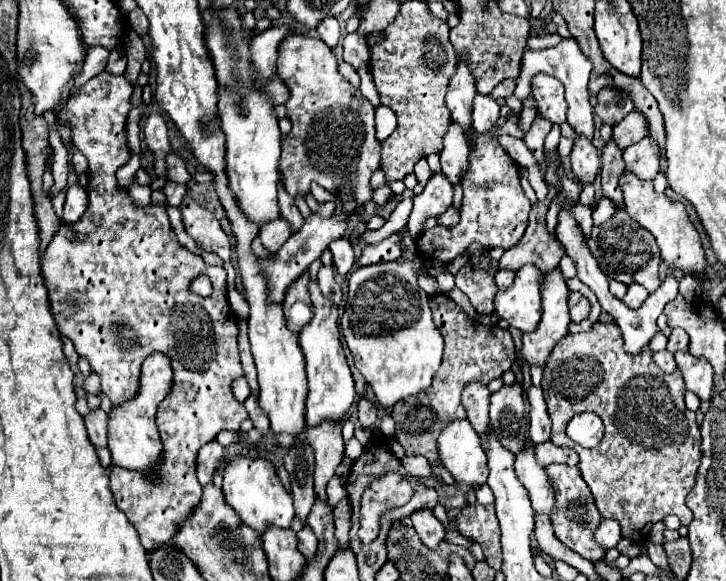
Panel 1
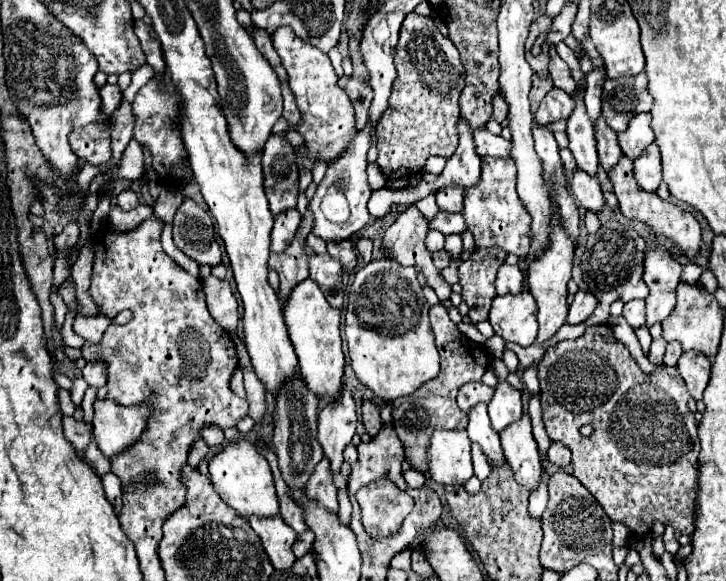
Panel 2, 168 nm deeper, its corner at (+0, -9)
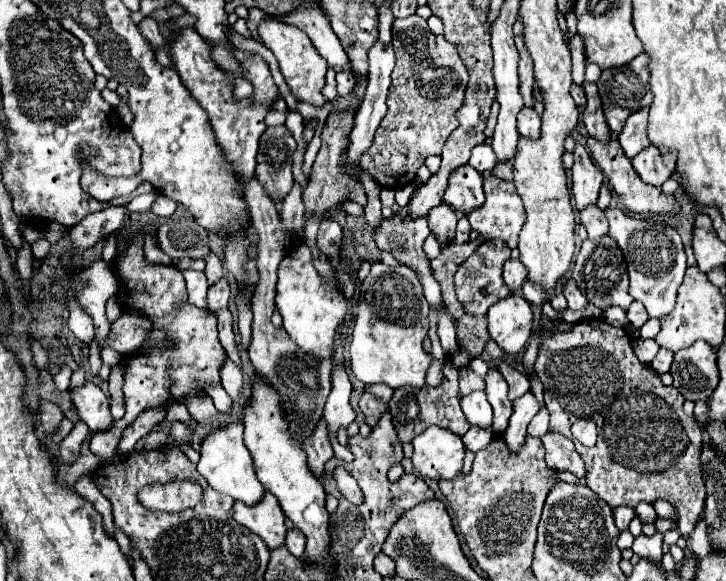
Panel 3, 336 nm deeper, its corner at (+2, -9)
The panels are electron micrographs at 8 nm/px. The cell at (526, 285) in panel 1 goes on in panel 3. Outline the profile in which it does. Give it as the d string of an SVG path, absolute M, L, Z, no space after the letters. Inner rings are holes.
M517 294L493 304L487 312L487 322L491 338L507 354L521 352L533 334L531 304Z

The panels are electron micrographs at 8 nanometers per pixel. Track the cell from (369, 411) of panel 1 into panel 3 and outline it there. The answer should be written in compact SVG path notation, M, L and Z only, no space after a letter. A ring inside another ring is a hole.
M365 392L365 394L361 396L359 408L361 408L363 416L365 416L365 424L371 426L371 428L379 422L381 414L387 410L387 406L385 406L383 402L379 402L379 400L377 400L373 394L369 394L369 392Z

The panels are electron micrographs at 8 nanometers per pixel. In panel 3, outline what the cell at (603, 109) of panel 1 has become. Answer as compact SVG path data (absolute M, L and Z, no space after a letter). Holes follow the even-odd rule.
M641 54L637 56L635 60L631 60L629 64L621 66L621 68L613 68L613 70L603 70L601 72L601 78L597 82L597 88L599 88L599 96L603 100L603 112L605 112L605 118L607 118L607 124L613 132L621 132L625 120L651 104L653 96L651 96L651 90L649 90L649 70L647 70L647 54Z

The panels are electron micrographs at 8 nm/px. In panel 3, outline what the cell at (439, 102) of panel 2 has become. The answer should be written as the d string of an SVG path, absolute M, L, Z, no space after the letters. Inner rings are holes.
M417 14L393 22L393 48L397 64L391 74L389 110L375 132L371 148L361 156L361 168L365 168L379 186L399 190L415 180L427 156L441 154L451 132L459 126L455 114L463 104L469 74L455 46L449 44L445 36L435 36Z

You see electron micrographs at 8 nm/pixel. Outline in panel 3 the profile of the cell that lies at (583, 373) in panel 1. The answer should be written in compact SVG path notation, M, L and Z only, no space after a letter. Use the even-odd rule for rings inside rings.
M603 318L583 320L573 330L555 332L549 340L541 342L535 372L545 388L545 406L551 412L551 430L571 438L569 428L579 418L591 418L599 428L599 438L593 448L585 448L575 442L575 448L587 468L587 486L611 508L637 508L639 502L669 500L679 512L677 530L681 536L689 536L703 514L705 502L705 482L699 466L703 430L693 416L683 412L683 394L675 386L665 386L649 366L637 360L631 336L627 334L625 338L623 328L615 328Z

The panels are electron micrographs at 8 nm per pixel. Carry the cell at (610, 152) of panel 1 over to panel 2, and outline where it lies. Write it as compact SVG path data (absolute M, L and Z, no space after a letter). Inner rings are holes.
M599 116L595 122L595 140L597 140L597 154L599 164L605 172L609 172L621 158L621 148L617 142L617 134L605 124L605 118Z

